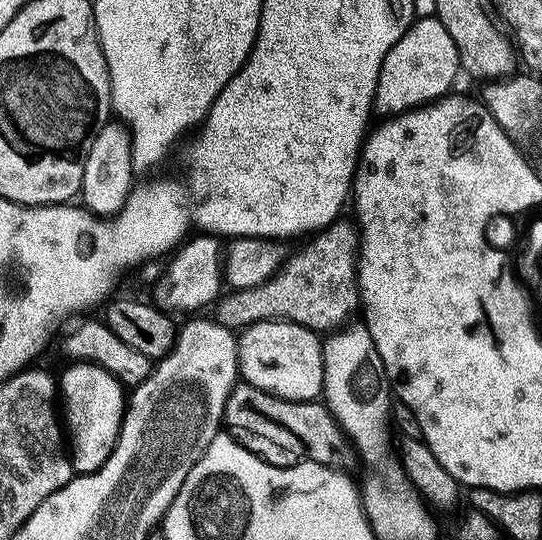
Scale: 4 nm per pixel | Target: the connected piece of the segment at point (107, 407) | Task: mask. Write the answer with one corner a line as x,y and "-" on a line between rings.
76,362
58,380
62,397
62,416
70,437
70,459
73,473
88,476
97,472
116,449
120,426
126,411
126,388
106,369
92,363

